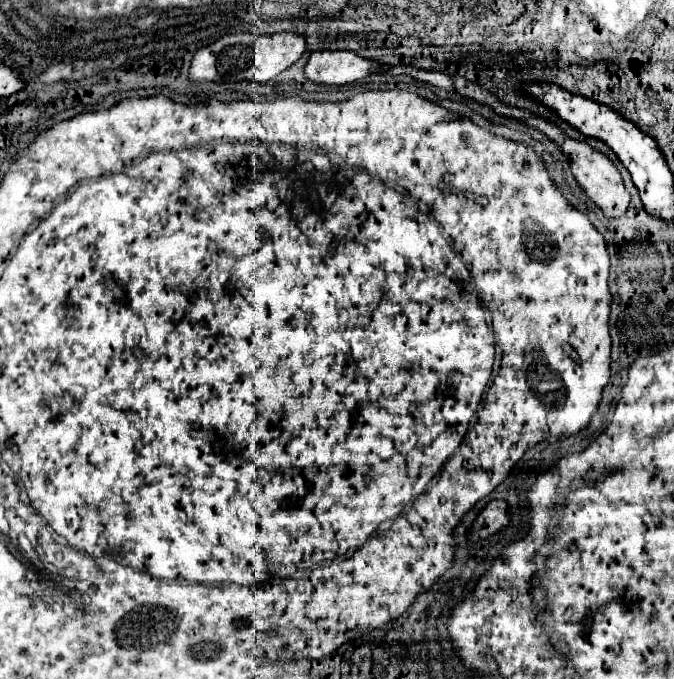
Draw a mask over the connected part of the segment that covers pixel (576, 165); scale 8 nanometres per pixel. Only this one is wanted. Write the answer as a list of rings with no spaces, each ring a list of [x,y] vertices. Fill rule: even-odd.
[[[534,118],[530,126],[532,126],[534,130],[544,132],[550,140],[554,140],[554,136],[556,136],[554,142],[560,146],[562,154],[568,158],[572,176],[576,178],[576,182],[580,184],[580,188],[586,192],[586,196],[604,212],[606,218],[620,218],[620,216],[624,216],[624,212],[628,210],[628,204],[630,204],[630,194],[628,194],[626,188],[624,188],[624,182],[622,182],[620,172],[614,168],[614,164],[612,164],[604,154],[592,150],[592,148],[590,148],[588,144],[584,144],[584,142],[568,140],[564,134],[560,134],[560,130],[558,130],[554,124],[548,124],[548,122],[544,122],[544,120],[536,120],[536,118]]]

